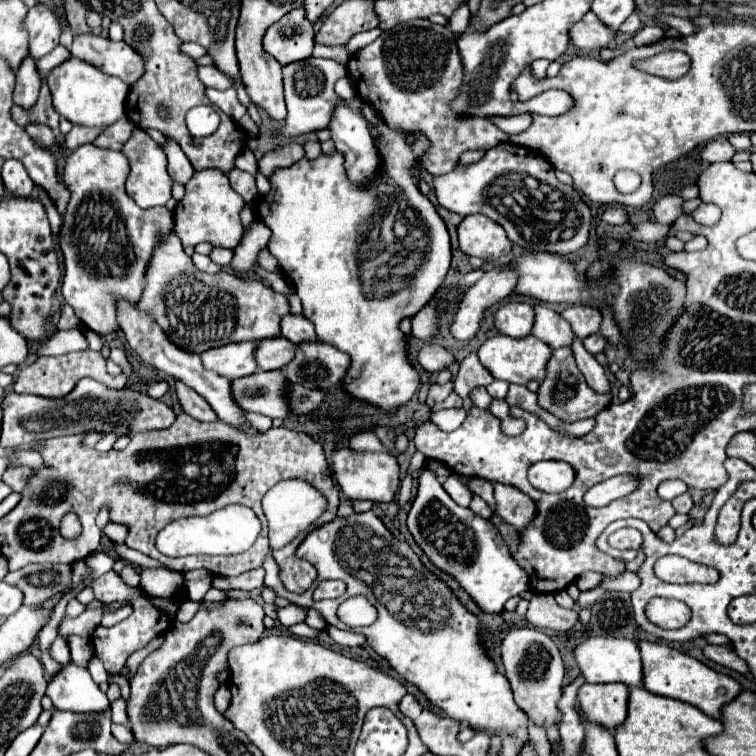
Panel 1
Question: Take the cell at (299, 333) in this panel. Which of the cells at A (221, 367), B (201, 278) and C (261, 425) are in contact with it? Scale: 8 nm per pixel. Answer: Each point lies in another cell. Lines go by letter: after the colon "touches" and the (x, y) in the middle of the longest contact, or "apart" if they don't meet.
A: apart
B: touches (280, 322)
C: apart

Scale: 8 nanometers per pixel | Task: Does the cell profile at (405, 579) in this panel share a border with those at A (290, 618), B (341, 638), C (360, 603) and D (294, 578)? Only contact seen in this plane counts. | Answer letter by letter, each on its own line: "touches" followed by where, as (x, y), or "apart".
A: touches (298, 606)
B: touches (348, 630)
C: touches (369, 602)
D: touches (301, 558)

